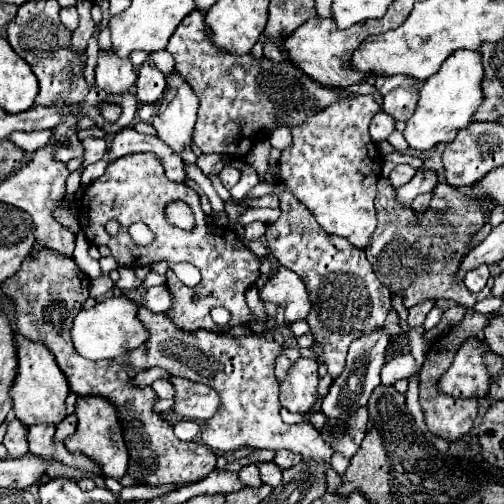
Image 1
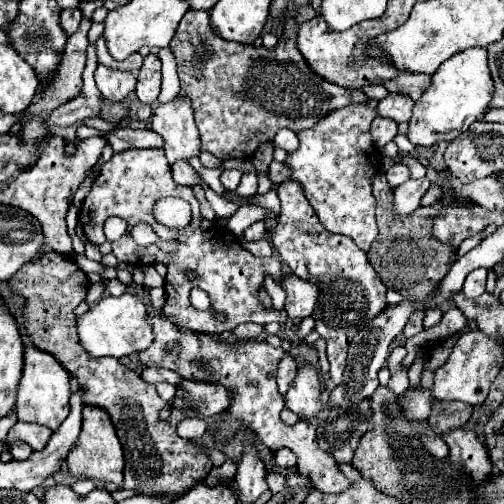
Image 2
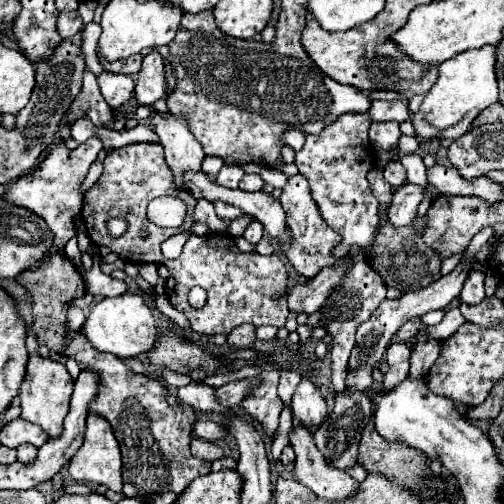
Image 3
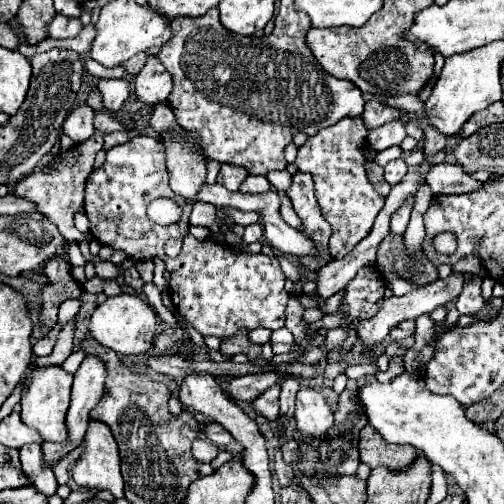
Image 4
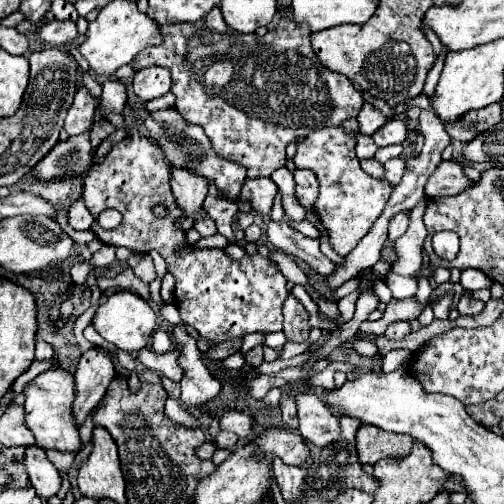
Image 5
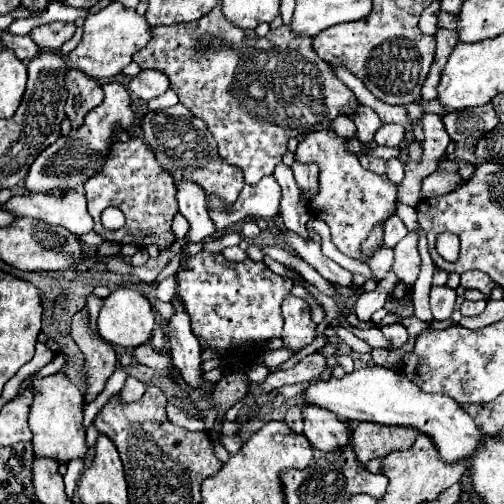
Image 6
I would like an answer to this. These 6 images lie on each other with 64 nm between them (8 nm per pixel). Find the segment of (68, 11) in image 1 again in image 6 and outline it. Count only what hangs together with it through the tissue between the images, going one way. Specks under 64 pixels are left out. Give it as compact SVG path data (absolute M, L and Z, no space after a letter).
M50 22L44 26L38 26L30 32L30 38L44 50L58 52L64 42L68 42L74 34L74 24L68 22Z

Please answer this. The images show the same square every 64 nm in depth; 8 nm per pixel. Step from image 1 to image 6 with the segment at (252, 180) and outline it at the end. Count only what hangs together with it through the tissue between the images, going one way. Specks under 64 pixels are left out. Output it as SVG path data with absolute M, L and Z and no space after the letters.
M264 176L252 188L248 188L248 184L246 184L244 190L240 192L238 200L228 210L210 210L208 214L210 214L216 230L220 232L220 230L226 230L230 226L236 226L236 224L244 222L246 218L274 218L280 212L280 200L282 200L282 188L280 188L280 184L274 180L274 176Z

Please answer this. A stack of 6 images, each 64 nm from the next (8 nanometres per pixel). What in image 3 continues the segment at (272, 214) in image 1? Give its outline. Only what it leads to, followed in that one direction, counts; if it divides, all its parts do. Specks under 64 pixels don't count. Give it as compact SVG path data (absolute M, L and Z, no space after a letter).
M249 214L234 219L228 227L228 234L235 238L241 237L252 220L253 217Z

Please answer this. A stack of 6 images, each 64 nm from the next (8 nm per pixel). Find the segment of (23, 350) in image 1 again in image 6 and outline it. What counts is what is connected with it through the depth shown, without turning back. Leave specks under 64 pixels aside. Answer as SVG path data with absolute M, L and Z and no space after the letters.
M52 374L46 378L32 380L36 388L36 398L30 408L28 426L34 434L34 454L38 458L50 458L58 464L68 464L70 460L84 460L88 454L86 444L86 430L82 424L84 416L84 396L82 392L64 376L64 374Z

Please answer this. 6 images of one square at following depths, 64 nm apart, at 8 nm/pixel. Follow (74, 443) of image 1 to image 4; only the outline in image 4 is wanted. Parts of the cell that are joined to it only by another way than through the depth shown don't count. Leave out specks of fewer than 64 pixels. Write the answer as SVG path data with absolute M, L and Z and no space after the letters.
M90 420L86 432L86 450L74 464L72 478L80 488L108 490L116 498L124 498L118 446L106 424Z

